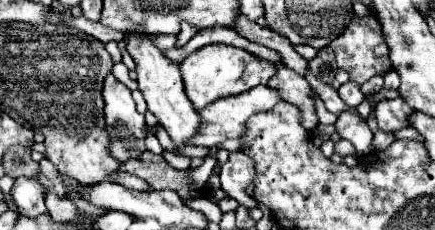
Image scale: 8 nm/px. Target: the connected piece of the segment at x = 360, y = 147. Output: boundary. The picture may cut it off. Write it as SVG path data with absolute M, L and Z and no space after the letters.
M343 112L335 126L337 126L337 134L341 134L343 140L349 140L355 146L359 156L369 152L373 132L367 126L365 118L361 118L359 114L353 114L353 112Z

